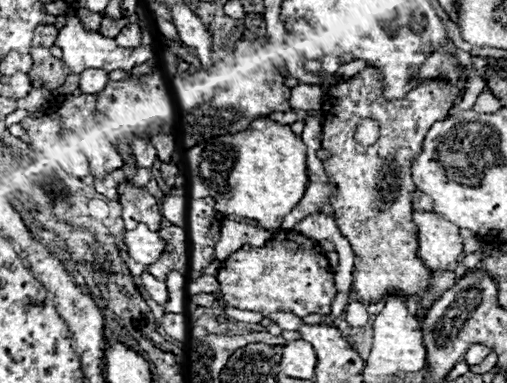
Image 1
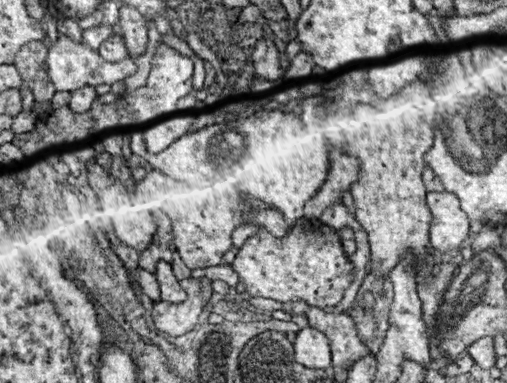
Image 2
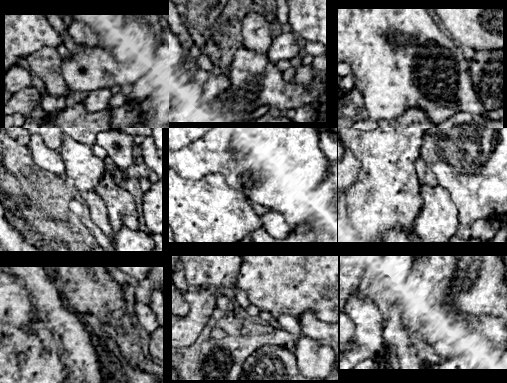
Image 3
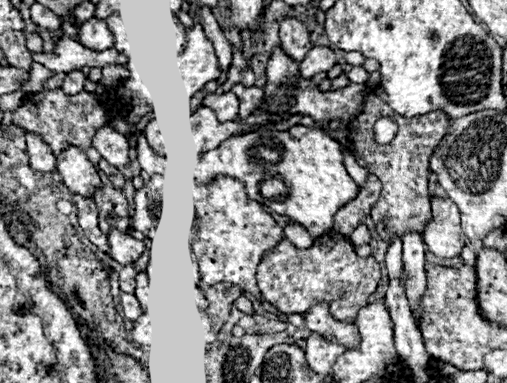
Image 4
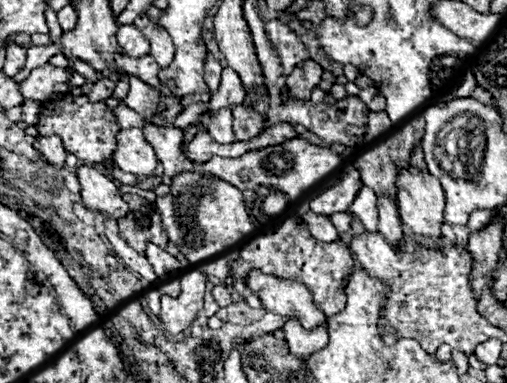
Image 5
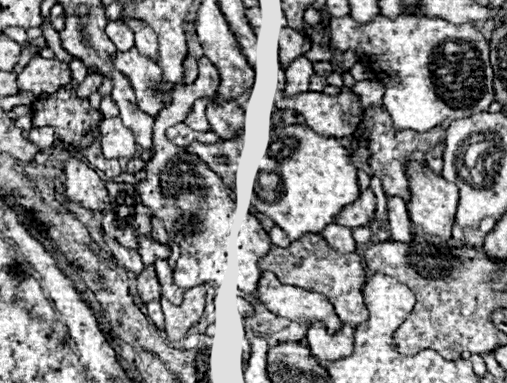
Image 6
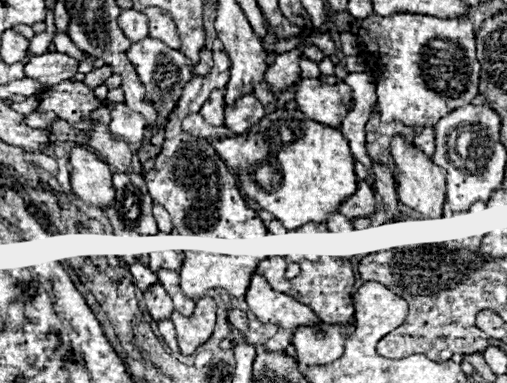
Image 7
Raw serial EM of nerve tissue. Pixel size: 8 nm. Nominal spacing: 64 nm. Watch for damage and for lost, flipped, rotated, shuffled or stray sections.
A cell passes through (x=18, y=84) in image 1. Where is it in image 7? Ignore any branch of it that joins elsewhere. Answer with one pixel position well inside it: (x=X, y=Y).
(x=53, y=67)

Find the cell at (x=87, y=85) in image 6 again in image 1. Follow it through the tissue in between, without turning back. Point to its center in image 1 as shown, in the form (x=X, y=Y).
(x=92, y=83)

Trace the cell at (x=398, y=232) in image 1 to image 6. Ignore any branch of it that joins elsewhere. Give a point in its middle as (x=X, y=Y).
(x=389, y=150)

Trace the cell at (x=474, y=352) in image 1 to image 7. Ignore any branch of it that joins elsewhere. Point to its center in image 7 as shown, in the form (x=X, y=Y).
(x=498, y=360)

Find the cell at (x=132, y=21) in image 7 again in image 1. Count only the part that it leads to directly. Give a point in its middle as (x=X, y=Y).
(x=131, y=37)

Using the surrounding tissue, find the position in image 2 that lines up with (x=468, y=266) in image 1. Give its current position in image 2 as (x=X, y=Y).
(x=474, y=254)

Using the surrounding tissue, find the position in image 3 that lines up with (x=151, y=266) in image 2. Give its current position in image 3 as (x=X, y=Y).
(x=145, y=296)

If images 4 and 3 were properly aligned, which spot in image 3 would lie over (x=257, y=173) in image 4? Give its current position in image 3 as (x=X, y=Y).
(x=244, y=162)

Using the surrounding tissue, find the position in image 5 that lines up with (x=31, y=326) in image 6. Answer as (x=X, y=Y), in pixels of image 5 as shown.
(x=48, y=340)

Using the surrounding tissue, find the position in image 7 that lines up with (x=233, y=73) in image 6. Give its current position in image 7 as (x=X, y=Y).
(x=245, y=58)

